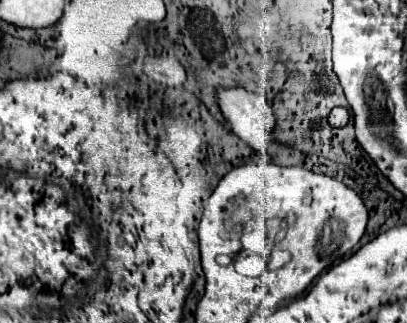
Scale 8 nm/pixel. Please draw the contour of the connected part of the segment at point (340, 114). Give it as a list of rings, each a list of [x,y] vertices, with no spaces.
[[[334,107],[328,121],[330,121],[330,125],[334,125],[334,127],[344,127],[344,125],[350,121],[350,111],[344,109],[344,107]]]

